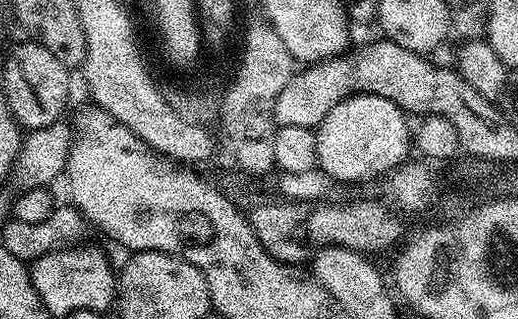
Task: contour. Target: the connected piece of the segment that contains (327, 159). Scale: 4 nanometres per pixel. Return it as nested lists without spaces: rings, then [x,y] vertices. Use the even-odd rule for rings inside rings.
[[[354,94],[351,98],[344,98],[322,120],[320,126],[315,127],[318,140],[318,160],[316,165],[333,183],[339,182],[368,182],[379,174],[387,175],[398,166],[409,161],[410,151],[414,146],[414,134],[408,130],[409,115],[398,108],[390,100],[373,94]]]

